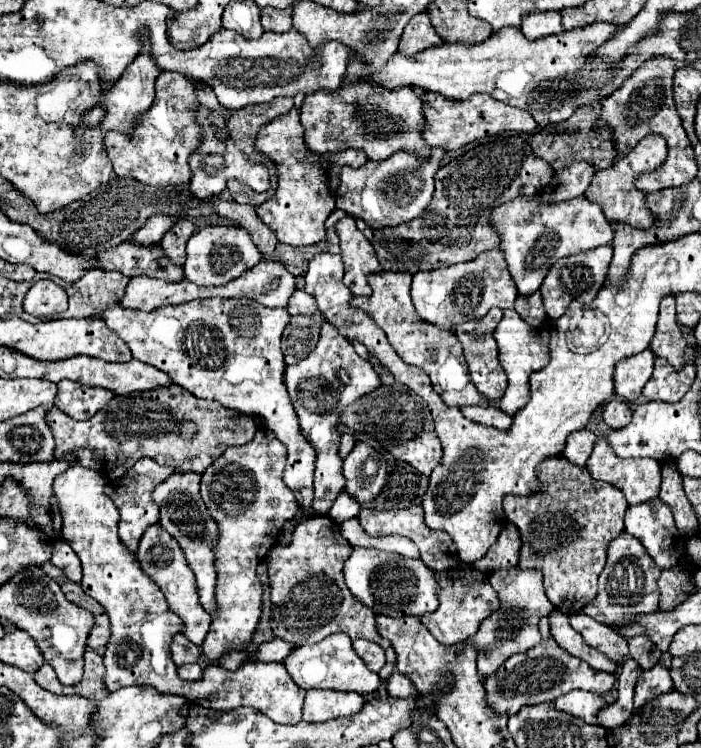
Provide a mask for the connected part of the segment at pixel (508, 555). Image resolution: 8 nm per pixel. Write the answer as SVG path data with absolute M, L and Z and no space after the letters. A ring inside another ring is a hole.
M505 526L497 538L497 542L489 548L489 552L471 564L481 572L495 572L499 568L513 568L519 562L521 550L521 534L517 526Z

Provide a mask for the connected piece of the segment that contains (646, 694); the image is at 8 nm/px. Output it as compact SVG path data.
M655 664L649 670L643 670L637 678L637 686L635 686L635 712L637 708L641 708L641 704L653 700L653 696L661 694L661 692L671 692L671 676L667 666Z

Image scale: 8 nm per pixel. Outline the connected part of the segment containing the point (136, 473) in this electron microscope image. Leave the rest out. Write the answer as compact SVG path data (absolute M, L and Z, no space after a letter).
M139 460L133 468L127 470L127 476L123 476L121 480L109 480L105 486L105 494L113 500L113 504L117 506L121 520L119 520L119 538L125 544L125 548L133 554L137 554L139 548L139 540L143 536L143 532L159 522L159 508L157 504L153 504L151 494L155 490L155 486L159 482L163 482L169 474L173 474L175 468L165 468L159 466L153 460Z

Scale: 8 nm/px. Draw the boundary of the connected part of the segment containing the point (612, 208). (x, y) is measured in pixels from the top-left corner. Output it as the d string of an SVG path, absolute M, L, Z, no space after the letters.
M649 134L645 136L637 148L631 150L631 154L627 154L625 158L619 158L611 168L607 168L605 172L595 172L593 176L593 182L589 184L587 192L585 192L585 198L587 200L593 200L601 206L603 214L613 220L613 222L625 222L629 226L635 226L635 228L649 228L653 226L653 214L647 210L645 206L645 194L639 192L635 186L633 186L633 180L643 174L643 172L653 172L655 168L659 168L663 164L667 156L667 146L665 146L665 140L657 134Z

